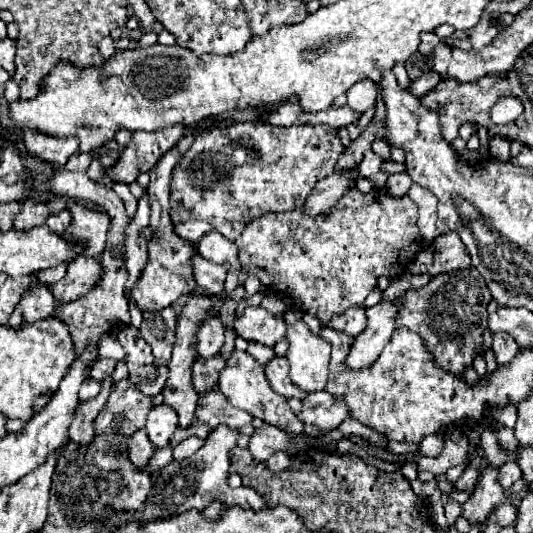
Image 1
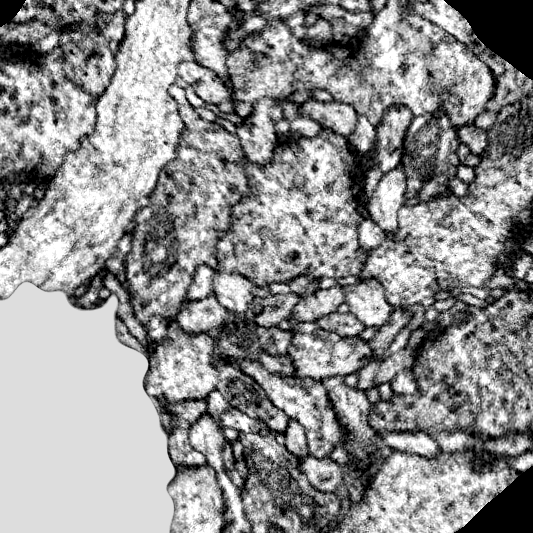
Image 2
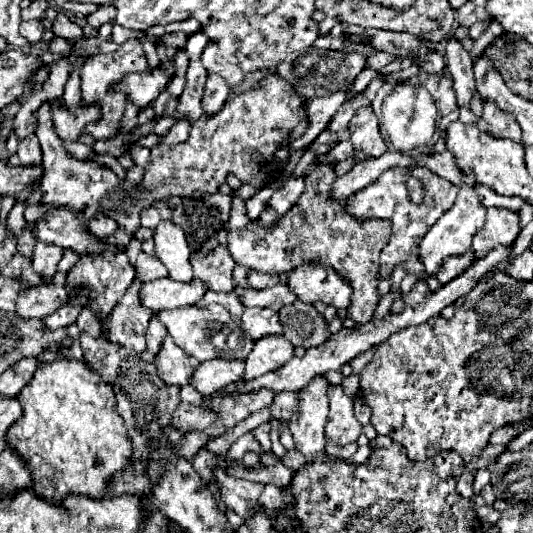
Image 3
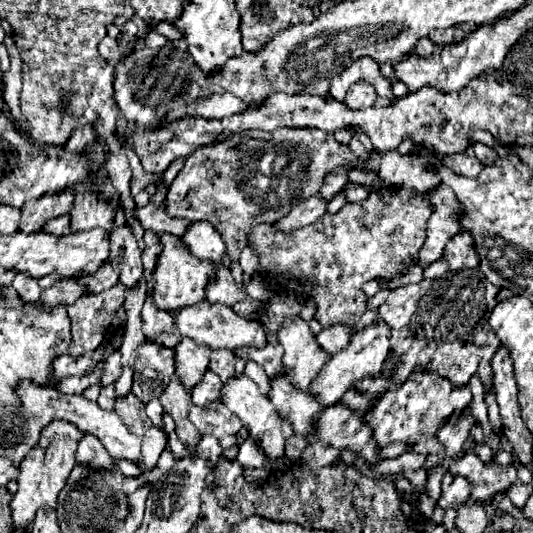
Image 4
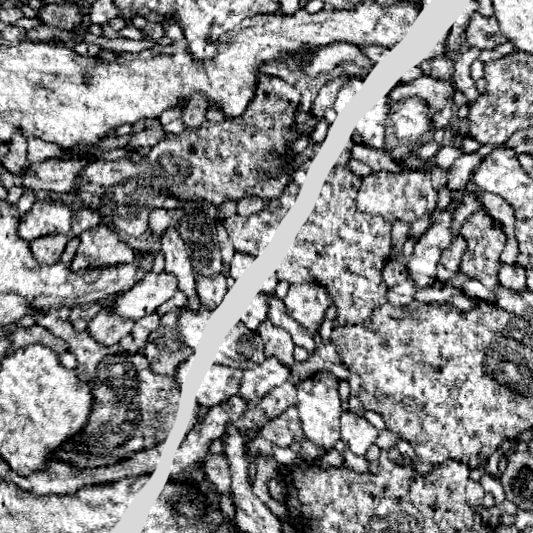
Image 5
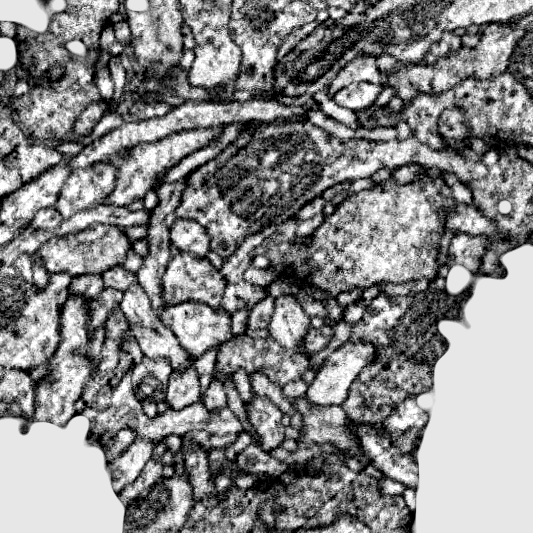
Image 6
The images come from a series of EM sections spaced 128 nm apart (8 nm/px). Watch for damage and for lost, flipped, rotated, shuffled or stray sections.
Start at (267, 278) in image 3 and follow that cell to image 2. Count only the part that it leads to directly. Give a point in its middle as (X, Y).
(235, 292)

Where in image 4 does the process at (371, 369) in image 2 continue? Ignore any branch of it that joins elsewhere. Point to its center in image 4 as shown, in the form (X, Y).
(216, 419)

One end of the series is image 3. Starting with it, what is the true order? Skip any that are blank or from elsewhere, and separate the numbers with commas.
3, 5, 2, 1, 4, 6

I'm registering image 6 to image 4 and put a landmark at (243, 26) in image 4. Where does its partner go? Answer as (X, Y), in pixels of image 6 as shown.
(242, 24)

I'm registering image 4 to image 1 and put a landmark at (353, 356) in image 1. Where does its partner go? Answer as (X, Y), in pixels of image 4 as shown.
(351, 362)

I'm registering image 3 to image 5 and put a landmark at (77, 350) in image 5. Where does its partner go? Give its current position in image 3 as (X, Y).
(92, 353)

